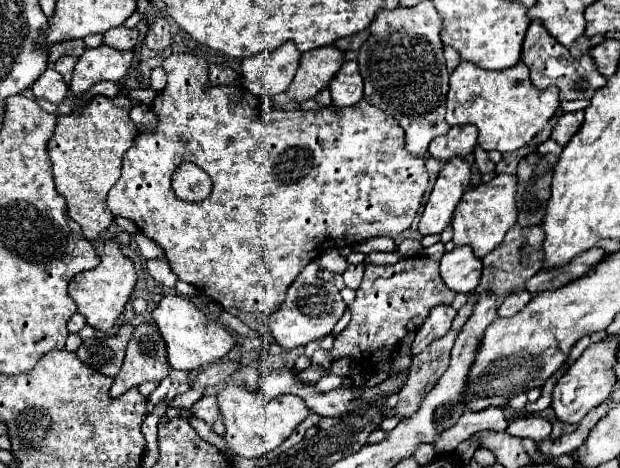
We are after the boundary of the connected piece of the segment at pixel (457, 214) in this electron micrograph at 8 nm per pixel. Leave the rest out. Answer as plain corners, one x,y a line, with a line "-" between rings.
496,175
494,183
482,183
474,189
468,189
454,211
452,241
456,245
470,245
474,249
474,255
480,259
488,255
492,249
496,249
502,243
506,231
516,223
518,211
516,211
514,195
516,195
514,175

